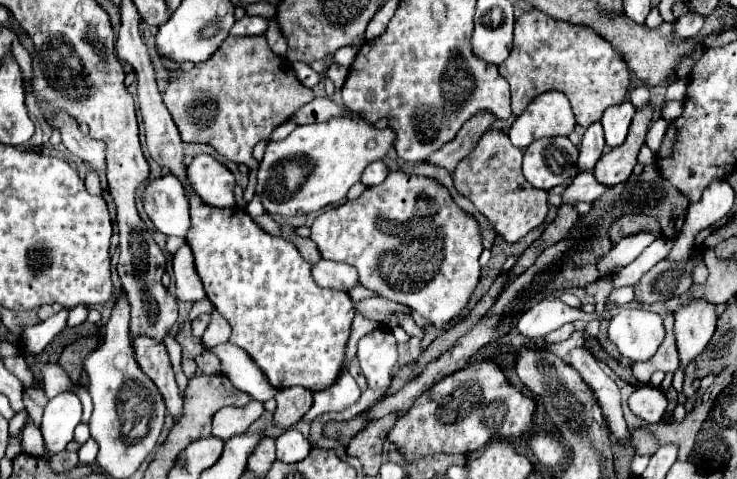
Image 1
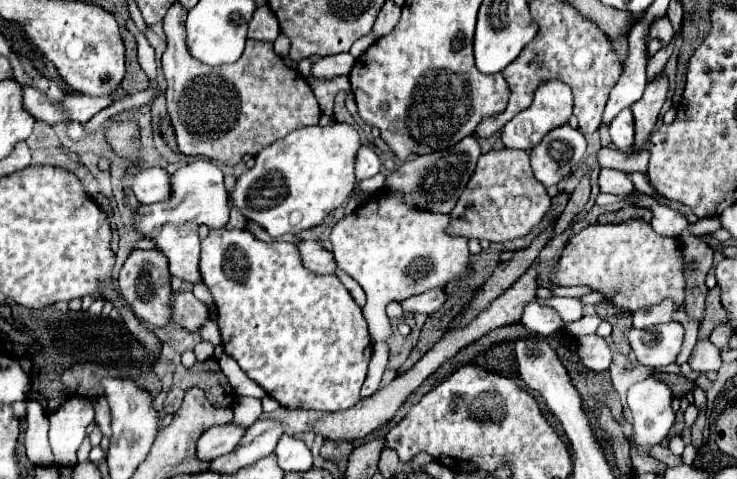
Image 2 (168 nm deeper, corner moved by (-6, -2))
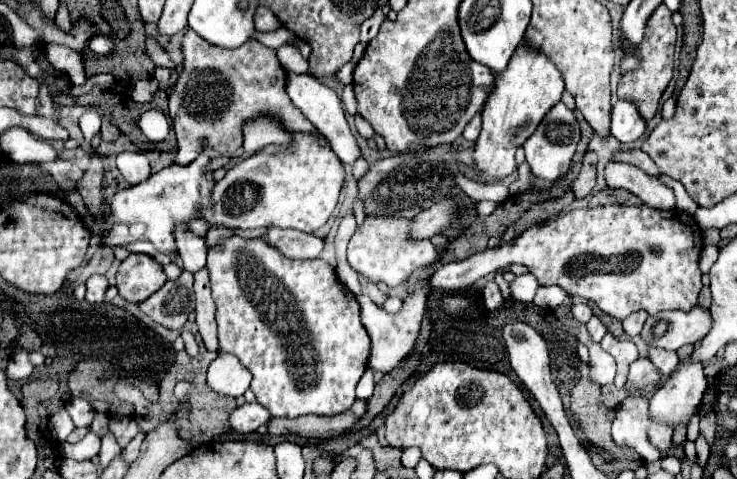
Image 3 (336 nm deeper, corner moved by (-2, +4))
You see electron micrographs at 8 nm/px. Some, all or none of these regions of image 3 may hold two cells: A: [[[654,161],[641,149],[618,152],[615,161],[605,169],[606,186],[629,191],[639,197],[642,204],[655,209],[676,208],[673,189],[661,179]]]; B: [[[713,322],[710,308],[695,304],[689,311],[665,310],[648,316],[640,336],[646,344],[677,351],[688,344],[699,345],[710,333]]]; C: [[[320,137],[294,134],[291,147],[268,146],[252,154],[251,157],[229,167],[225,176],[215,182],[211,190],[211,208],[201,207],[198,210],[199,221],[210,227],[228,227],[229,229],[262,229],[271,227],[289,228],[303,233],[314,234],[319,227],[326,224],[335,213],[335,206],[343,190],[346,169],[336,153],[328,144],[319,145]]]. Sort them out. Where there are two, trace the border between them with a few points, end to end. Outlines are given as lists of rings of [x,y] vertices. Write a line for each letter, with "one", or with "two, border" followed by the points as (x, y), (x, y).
A: two, border (615, 161), (634, 164), (644, 172), (660, 178)
B: one
C: one

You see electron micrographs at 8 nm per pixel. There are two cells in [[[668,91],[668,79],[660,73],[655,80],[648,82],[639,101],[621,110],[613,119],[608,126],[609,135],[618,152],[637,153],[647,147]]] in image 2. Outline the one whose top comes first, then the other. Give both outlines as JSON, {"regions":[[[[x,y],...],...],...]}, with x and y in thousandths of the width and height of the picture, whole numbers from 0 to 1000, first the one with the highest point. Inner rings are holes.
{"regions":[[[[896,152],[889,167],[879,171],[870,207],[855,223],[860,244],[860,303],[856,319],[864,319],[878,307],[882,282],[890,271],[889,261],[896,246],[906,190],[906,165]]],[[[848,225],[828,257],[826,282],[839,317],[856,317],[860,303],[860,244],[856,225]]]]}

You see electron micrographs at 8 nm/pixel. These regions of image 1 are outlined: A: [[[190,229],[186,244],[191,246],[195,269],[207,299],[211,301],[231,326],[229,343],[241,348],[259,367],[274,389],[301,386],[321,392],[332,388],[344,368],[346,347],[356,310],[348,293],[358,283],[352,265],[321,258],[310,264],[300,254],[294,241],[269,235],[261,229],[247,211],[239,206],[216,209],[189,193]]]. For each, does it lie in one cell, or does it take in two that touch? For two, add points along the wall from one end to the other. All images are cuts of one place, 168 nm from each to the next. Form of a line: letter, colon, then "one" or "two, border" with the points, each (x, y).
A: two, border (312, 264), (310, 274), (318, 284), (323, 287), (342, 289), (346, 292)

